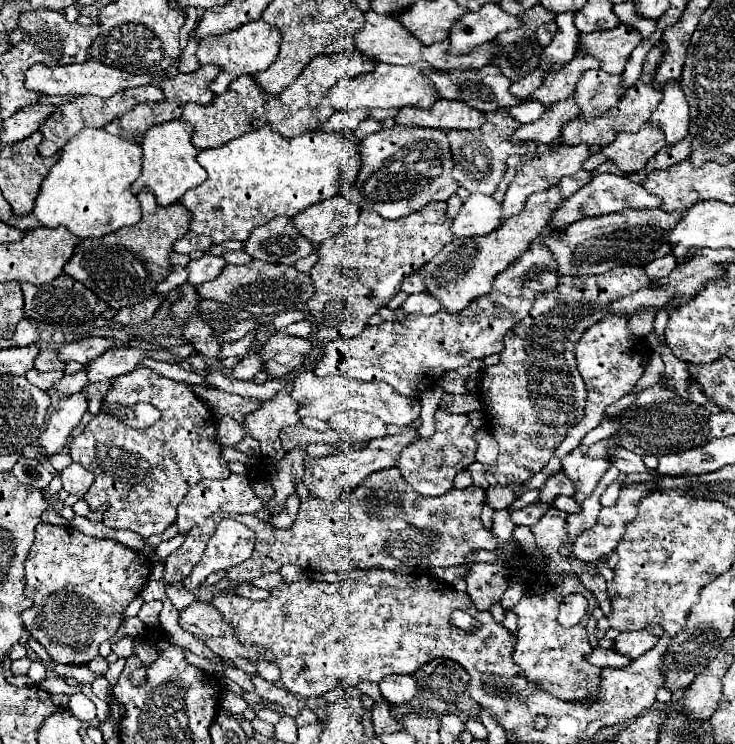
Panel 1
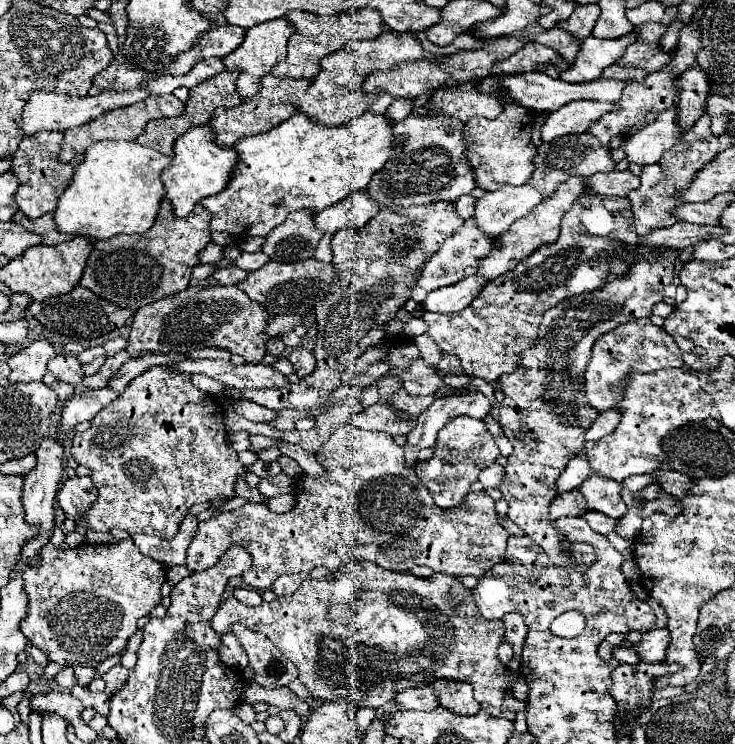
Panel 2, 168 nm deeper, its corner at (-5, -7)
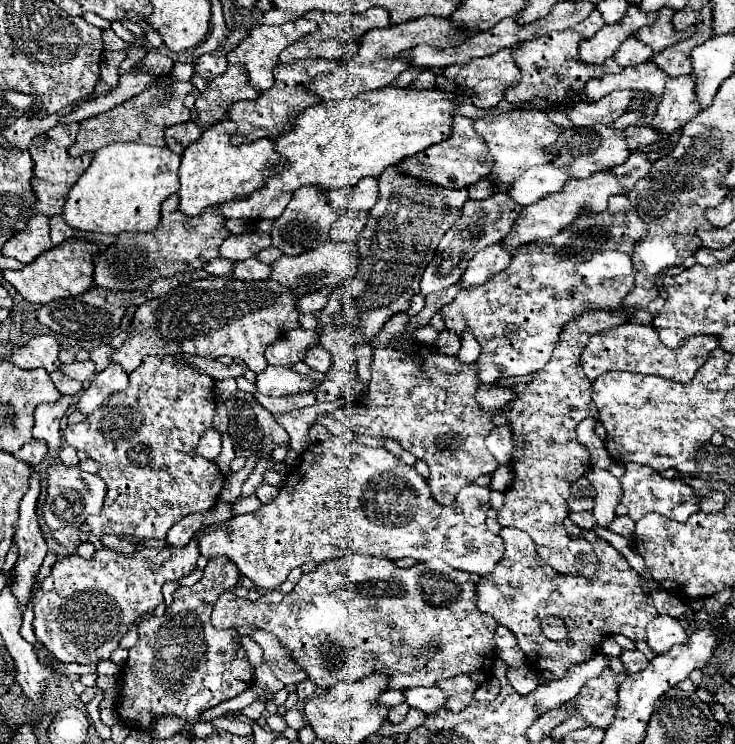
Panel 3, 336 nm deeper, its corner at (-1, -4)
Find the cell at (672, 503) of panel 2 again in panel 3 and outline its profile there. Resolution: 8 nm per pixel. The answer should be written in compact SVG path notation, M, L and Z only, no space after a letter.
M628 464L624 466L626 472L624 476L620 478L620 484L622 484L622 504L628 506L628 516L636 522L640 520L642 516L650 514L650 512L656 512L656 514L662 514L670 520L676 520L676 522L686 522L688 516L692 516L694 512L700 510L700 494L690 486L686 484L684 480L678 480L678 478L672 478L672 480L666 480L662 478L656 470L644 466L644 464Z

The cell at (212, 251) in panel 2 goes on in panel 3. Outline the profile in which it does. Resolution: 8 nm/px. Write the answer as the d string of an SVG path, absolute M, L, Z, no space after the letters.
M250 230L240 236L230 236L222 242L220 246L220 256L230 258L230 260L246 260L256 256L260 250L268 248L272 244L270 234L260 232L260 230Z

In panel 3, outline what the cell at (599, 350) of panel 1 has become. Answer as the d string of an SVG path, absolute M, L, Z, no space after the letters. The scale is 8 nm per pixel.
M622 324L616 330L608 330L608 334L596 334L584 348L580 356L580 366L588 380L596 380L598 376L618 370L618 368L640 368L640 374L654 374L662 378L670 378L674 382L688 382L694 378L698 368L706 362L708 354L718 346L718 338L714 336L692 336L686 338L686 344L680 344L676 350L666 348L654 326L642 324Z

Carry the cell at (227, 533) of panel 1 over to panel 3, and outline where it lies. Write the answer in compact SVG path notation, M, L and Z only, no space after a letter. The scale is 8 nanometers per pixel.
M214 556L204 568L204 576L194 586L180 586L174 602L162 618L142 618L138 622L138 644L128 650L124 664L124 686L116 712L126 726L148 728L158 716L182 716L192 726L200 714L226 702L252 686L254 666L236 630L218 630L210 624L218 596L234 588L240 570L230 558Z

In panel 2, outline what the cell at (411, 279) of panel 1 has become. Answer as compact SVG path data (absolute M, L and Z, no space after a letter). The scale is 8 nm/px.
M468 219L460 231L456 231L452 237L448 237L448 241L444 241L444 245L440 247L440 253L436 253L436 257L432 257L424 265L416 285L412 287L412 299L418 305L422 305L424 297L432 289L442 289L442 287L454 285L456 281L462 281L464 277L470 277L472 273L476 273L476 261L480 261L480 257L486 257L492 247L492 241L488 241L488 237L482 237L482 235L484 233L480 233L476 229L476 225L472 225L472 219Z

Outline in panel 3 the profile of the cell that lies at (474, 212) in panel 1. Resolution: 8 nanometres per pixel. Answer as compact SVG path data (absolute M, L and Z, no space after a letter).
M552 162L534 166L528 172L524 172L520 178L514 180L510 196L520 206L528 206L532 202L538 202L550 192L560 192L570 178L572 176L568 174L564 166L556 166Z

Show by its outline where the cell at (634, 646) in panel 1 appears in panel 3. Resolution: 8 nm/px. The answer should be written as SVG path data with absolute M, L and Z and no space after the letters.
M656 616L648 624L648 646L656 654L664 654L676 644L688 642L688 630L696 630L696 620L688 620L690 628L684 628L680 620L670 616Z

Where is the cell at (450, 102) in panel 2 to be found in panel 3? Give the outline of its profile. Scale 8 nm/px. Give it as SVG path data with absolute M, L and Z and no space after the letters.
M504 48L498 54L470 60L468 66L448 66L444 68L444 76L458 82L458 86L470 86L474 90L472 104L478 108L494 108L506 94L508 88L520 82L520 70L512 58L514 48Z

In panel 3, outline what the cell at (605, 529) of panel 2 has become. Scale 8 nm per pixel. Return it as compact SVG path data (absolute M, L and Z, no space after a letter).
M616 516L614 522L608 528L612 532L616 532L616 534L620 534L620 536L624 536L624 538L630 540L632 534L634 534L634 520L628 518L628 516Z

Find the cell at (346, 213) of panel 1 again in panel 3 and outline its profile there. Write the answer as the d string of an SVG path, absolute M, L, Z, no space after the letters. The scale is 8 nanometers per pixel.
M362 178L352 186L344 186L340 190L330 190L328 200L334 208L340 210L370 210L378 200L378 178Z

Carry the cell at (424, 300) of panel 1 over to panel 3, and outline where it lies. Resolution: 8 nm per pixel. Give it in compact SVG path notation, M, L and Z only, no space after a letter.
M498 242L496 246L488 246L486 250L480 250L472 258L472 262L460 282L464 284L464 288L484 284L488 278L492 278L492 274L504 270L510 264L510 260L512 260L512 254L504 250L502 242Z

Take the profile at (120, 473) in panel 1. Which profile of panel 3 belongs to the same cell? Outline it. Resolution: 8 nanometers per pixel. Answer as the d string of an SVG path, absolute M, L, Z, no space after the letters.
M148 356L142 366L130 374L130 386L122 392L114 392L108 406L96 408L80 424L66 426L64 442L76 450L86 452L92 460L100 462L100 476L104 478L108 492L104 508L98 516L86 518L92 534L104 536L136 536L136 538L166 538L168 530L188 514L200 514L210 510L224 488L224 474L220 468L196 452L198 440L204 430L212 428L214 418L214 384L216 380L190 366L176 356Z

